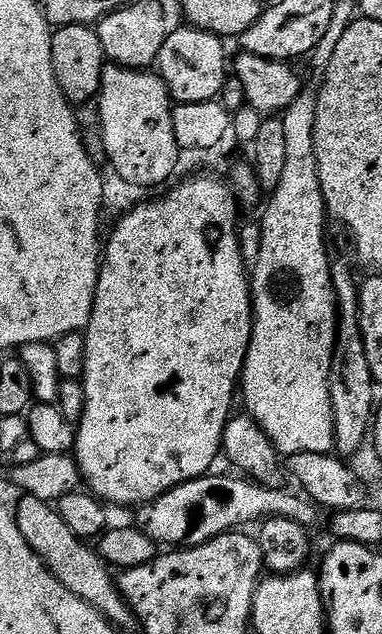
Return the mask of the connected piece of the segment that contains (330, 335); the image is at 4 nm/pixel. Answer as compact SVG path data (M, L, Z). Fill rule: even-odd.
M335 20L327 28L323 40L313 49L313 78L302 85L299 96L283 112L281 123L287 135L287 164L283 168L283 180L279 188L272 191L265 218L260 219L263 244L259 248L257 261L251 266L251 289L253 292L253 335L249 351L245 357L245 367L241 369L239 394L245 397L248 417L253 418L263 432L275 444L283 456L303 452L330 453L335 446L335 420L329 391L329 377L333 367L333 350L337 347L337 297L333 294L333 281L329 271L330 251L325 251L325 222L327 211L323 192L319 184L319 168L315 156L315 116L317 97L322 80L331 68L335 47L341 43L343 32L347 32L349 22Z

